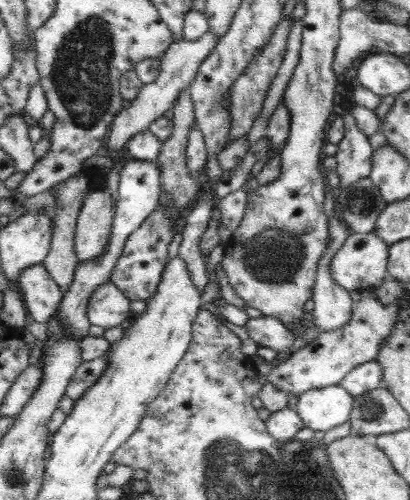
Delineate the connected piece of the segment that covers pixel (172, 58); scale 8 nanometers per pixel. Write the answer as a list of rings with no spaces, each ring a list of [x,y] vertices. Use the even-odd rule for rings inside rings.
[[[209,30],[203,37],[198,40],[189,41],[179,39],[174,45],[160,57],[161,70],[157,79],[153,83],[141,85],[139,97],[132,101],[131,105],[123,109],[119,116],[115,119],[114,125],[110,130],[110,138],[107,140],[108,154],[112,154],[114,158],[119,156],[121,150],[127,150],[129,141],[139,131],[149,128],[151,122],[159,117],[163,117],[164,112],[174,108],[178,98],[183,90],[187,90],[193,84],[201,69],[202,62],[211,53],[213,47],[217,45],[219,37],[215,37]]]

